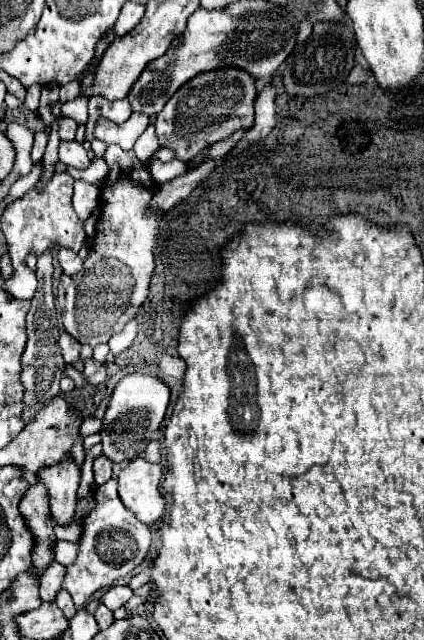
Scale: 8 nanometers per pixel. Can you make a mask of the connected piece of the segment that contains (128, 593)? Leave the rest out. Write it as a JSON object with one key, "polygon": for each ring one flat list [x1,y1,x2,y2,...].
{"polygon":[[114,585,114,587,110,587,106,593,104,593,104,597,102,597,102,603,110,609,110,611,116,611,116,609,120,609,120,607,124,607,126,605,126,601,132,597,134,593,132,593,132,589,130,587,122,587,122,585]]}

